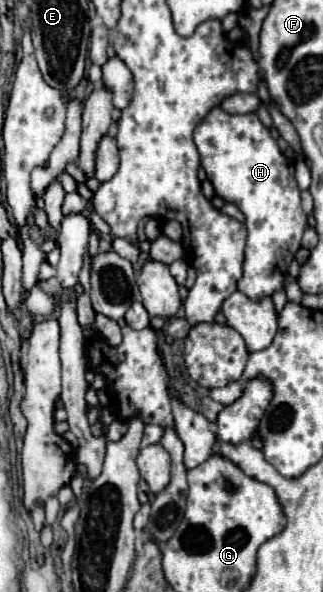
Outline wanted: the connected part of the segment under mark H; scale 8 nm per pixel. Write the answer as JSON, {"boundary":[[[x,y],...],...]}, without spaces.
{"boundary":[[[215,107],[195,127],[193,141],[201,155],[201,167],[215,187],[215,193],[227,203],[235,203],[247,217],[243,277],[237,289],[251,299],[273,295],[285,285],[287,267],[301,247],[301,237],[307,227],[307,215],[301,209],[295,181],[295,163],[281,153],[277,141],[255,113],[229,117]]]}

